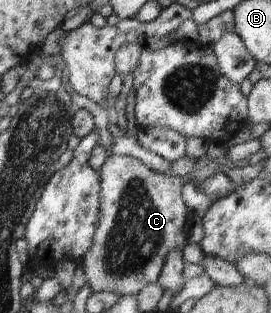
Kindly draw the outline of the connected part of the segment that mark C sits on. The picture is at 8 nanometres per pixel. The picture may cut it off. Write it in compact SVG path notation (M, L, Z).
M113 154L100 169L100 218L91 247L80 260L93 292L113 292L118 296L137 295L145 286L158 281L166 255L188 244L188 231L195 214L185 205L181 188L185 181L151 171L138 159Z

